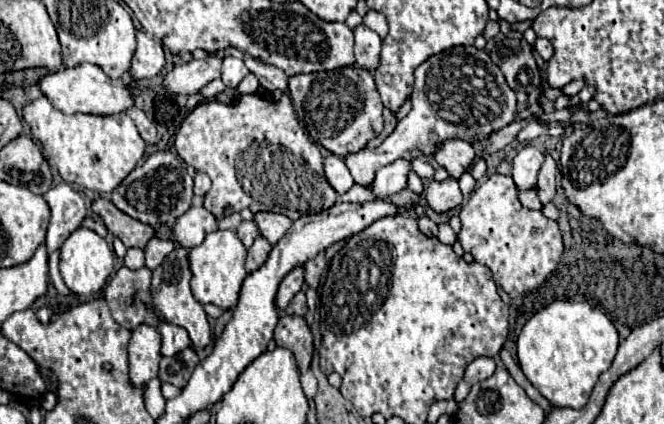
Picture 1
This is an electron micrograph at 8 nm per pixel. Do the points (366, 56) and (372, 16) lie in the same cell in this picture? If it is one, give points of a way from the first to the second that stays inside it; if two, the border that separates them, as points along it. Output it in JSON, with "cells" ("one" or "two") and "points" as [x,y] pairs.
{"cells":"two","points":[[363,24],[369,27],[371,31],[375,31],[375,33],[377,33],[377,35],[379,35],[379,37],[381,37],[381,39],[383,40]]}

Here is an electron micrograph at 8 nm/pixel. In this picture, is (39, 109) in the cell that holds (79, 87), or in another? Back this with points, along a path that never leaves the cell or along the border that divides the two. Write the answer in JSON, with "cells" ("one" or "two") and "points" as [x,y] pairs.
{"cells":"two","points":[[43,95],[60,112],[69,115],[84,113],[87,115],[112,117],[119,113],[126,113]]}

